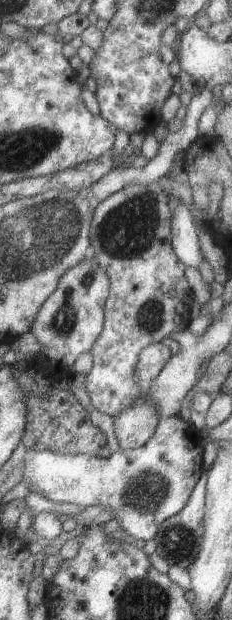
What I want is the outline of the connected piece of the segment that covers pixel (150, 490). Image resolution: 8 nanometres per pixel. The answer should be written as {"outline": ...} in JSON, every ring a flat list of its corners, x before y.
{"outline":[[179,415,170,416,160,419,152,437,144,445,112,452,107,458,28,451,23,459,22,480,29,483,30,491,57,503,111,509,111,519,118,523,119,532,146,541,156,535,160,523,176,515,186,505,204,469,205,444,192,422,183,420]]}

